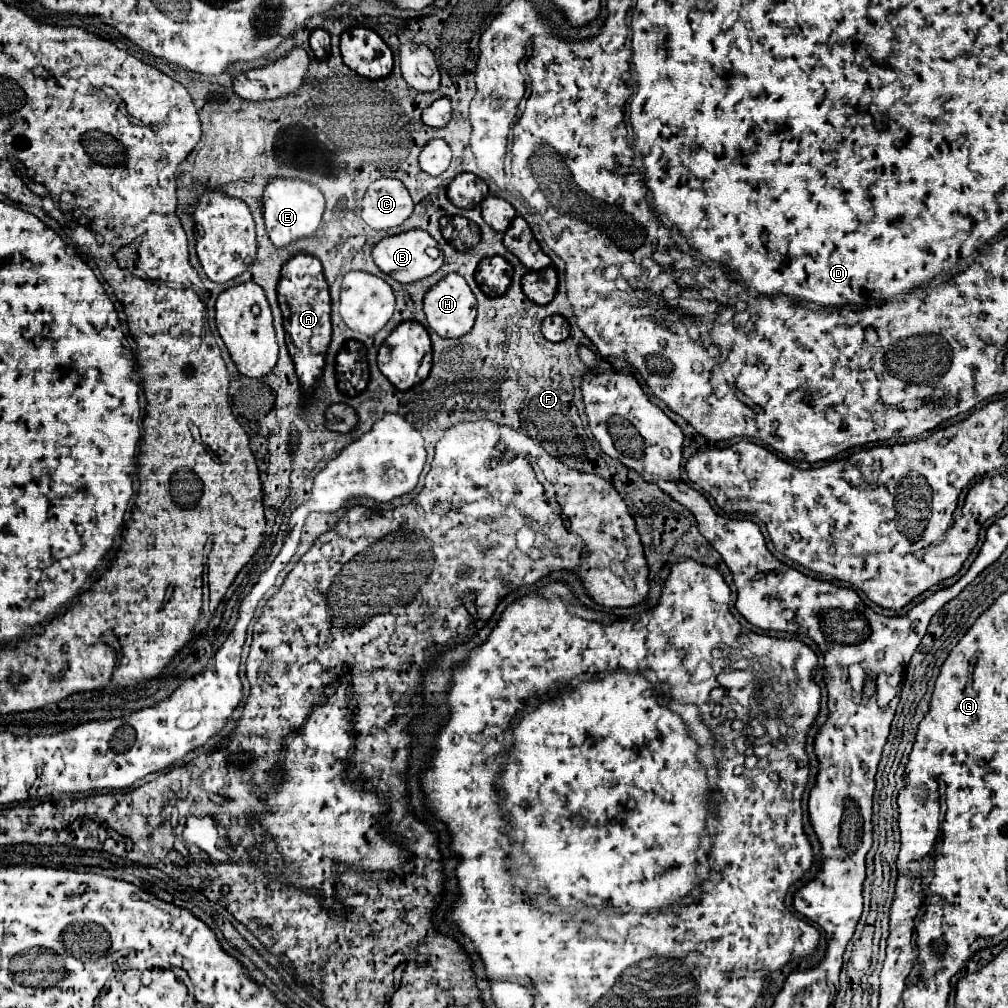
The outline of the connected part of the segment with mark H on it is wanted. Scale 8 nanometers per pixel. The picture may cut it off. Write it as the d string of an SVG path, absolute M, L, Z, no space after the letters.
M450 273L424 297L428 325L440 335L458 339L466 335L476 319L476 299L462 275Z

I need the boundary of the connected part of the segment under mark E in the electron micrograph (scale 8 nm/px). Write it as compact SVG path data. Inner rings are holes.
M272 179L264 189L264 221L270 241L276 247L288 247L296 239L306 239L316 235L322 213L324 213L324 197L318 187L304 183L300 179Z

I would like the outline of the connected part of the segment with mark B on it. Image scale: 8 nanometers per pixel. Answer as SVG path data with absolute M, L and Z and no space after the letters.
M412 229L400 235L392 235L382 239L380 243L376 243L372 255L374 255L374 263L392 279L400 281L400 283L412 283L412 281L420 281L426 275L434 275L442 265L444 265L444 255L440 253L438 259L432 259L426 249L428 247L438 247L438 243L430 237L430 233L420 231L420 229Z

